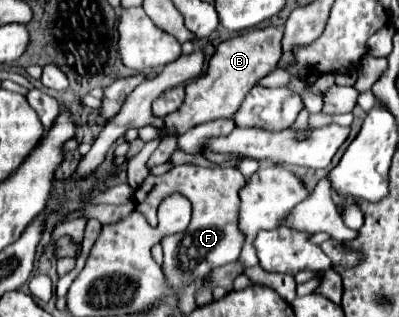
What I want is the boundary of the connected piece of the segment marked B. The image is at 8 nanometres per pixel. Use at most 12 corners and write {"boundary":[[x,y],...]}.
{"boundary":[[281,30],[221,42],[185,102],[165,116],[181,136],[233,118],[281,60]]}

